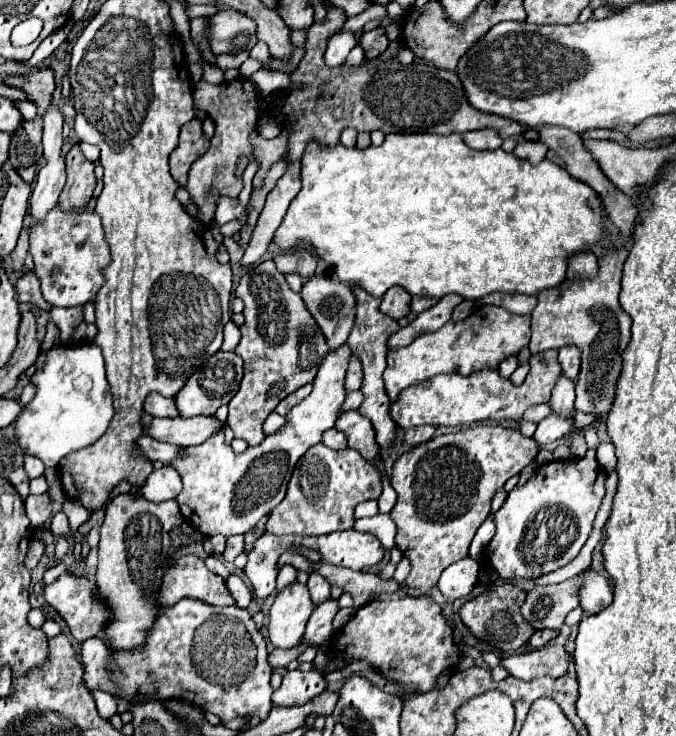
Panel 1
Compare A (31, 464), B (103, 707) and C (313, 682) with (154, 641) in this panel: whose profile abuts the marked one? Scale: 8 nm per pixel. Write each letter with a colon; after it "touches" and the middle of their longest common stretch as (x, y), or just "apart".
A: apart
B: touches (106, 691)
C: touches (271, 698)

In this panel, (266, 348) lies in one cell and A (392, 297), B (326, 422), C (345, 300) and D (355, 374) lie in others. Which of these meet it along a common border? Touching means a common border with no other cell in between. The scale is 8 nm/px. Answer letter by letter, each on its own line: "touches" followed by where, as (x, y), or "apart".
A: apart
B: touches (318, 366)
C: touches (314, 319)
D: apart

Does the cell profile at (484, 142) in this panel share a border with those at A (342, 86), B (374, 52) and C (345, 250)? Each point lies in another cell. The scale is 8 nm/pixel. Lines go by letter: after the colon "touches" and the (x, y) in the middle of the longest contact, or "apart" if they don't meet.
A: touches (484, 128)
B: apart
C: touches (476, 148)

